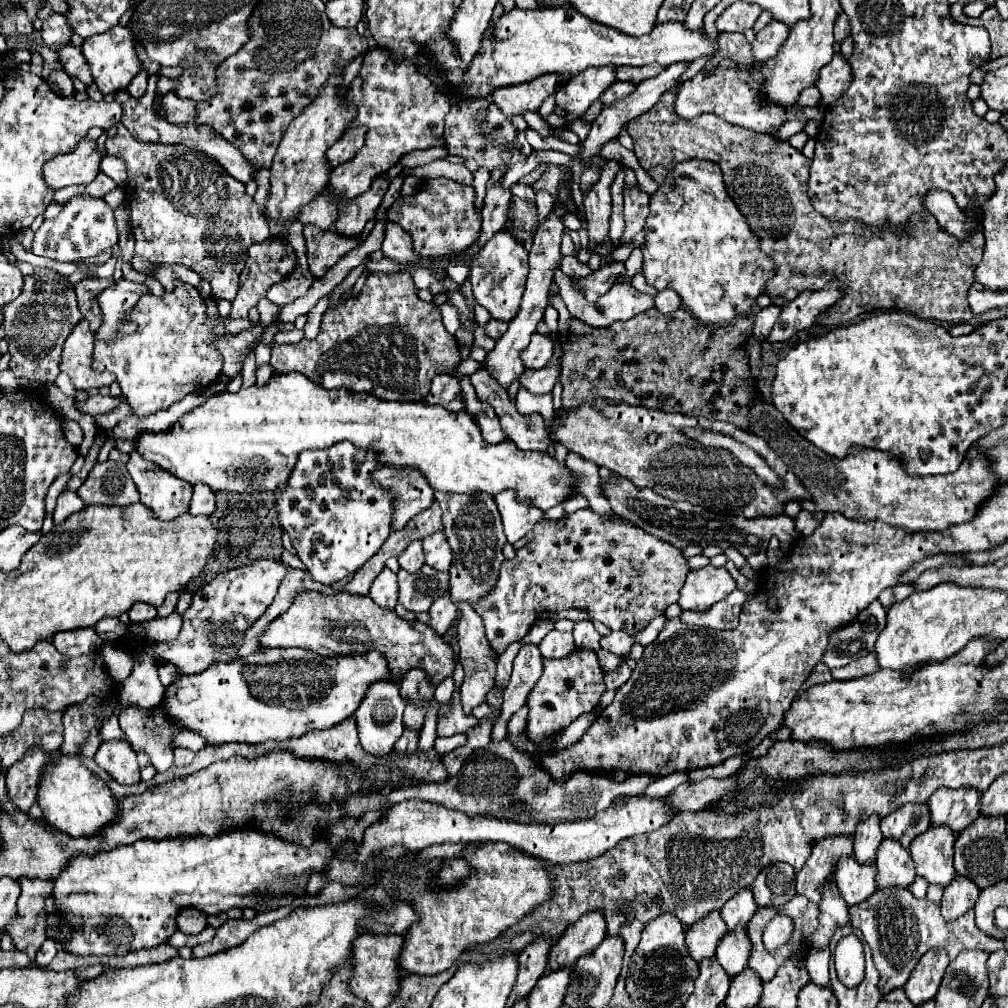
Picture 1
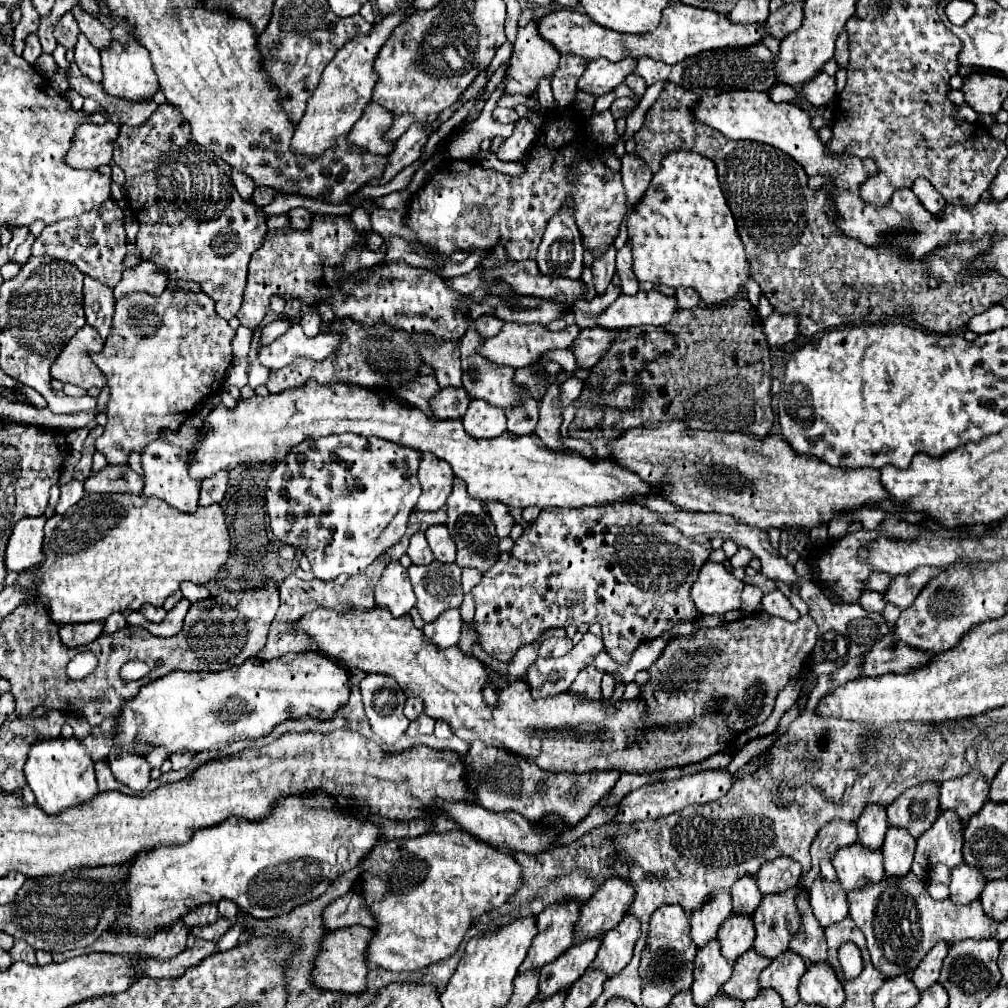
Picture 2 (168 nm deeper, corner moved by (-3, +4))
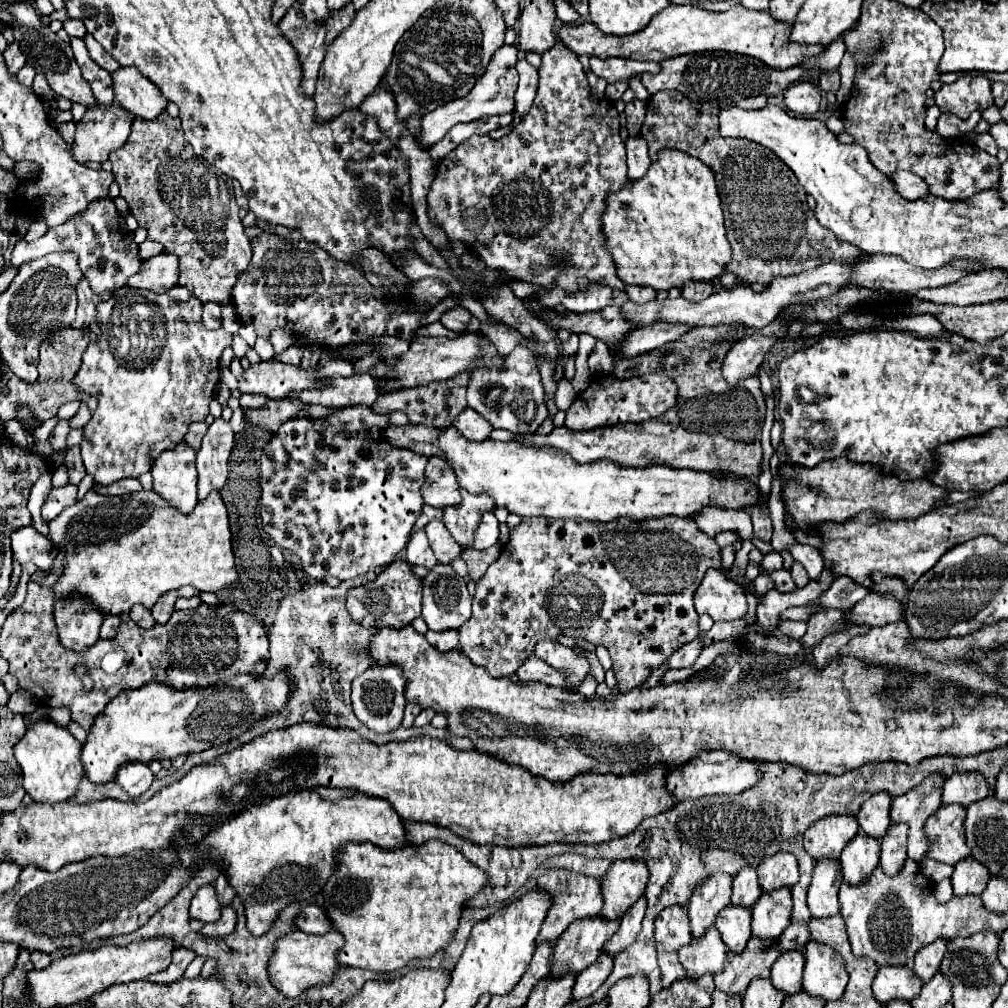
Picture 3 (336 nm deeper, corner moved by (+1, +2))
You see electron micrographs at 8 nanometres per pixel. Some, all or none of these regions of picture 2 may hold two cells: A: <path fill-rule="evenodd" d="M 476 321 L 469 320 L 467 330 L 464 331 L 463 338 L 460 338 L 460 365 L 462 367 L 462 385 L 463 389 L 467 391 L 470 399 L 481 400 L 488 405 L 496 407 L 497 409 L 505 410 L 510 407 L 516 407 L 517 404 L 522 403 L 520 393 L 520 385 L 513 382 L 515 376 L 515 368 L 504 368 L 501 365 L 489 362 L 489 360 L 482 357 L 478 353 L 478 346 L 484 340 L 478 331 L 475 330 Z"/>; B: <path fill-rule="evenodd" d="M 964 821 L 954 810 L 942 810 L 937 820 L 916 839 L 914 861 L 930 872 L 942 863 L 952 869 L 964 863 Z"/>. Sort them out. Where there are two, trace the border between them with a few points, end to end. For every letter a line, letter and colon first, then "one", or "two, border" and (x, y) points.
A: one
B: one

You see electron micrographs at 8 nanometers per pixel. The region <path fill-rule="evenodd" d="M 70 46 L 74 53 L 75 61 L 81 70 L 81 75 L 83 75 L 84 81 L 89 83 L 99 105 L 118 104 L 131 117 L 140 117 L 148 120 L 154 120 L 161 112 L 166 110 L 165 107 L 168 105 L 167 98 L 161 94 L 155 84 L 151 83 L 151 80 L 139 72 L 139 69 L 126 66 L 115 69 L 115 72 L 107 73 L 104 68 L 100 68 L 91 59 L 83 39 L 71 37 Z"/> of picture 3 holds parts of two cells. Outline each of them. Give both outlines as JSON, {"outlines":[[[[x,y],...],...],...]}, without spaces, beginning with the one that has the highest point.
{"outlines":[[[[71,37],[70,46],[74,53],[75,61],[81,70],[81,75],[83,75],[84,81],[89,83],[98,104],[102,106],[114,103],[111,73],[107,73],[104,68],[100,68],[91,59],[83,39]]],[[[119,67],[111,73],[111,78],[114,104],[118,104],[131,117],[154,120],[166,110],[167,98],[139,69]]]]}

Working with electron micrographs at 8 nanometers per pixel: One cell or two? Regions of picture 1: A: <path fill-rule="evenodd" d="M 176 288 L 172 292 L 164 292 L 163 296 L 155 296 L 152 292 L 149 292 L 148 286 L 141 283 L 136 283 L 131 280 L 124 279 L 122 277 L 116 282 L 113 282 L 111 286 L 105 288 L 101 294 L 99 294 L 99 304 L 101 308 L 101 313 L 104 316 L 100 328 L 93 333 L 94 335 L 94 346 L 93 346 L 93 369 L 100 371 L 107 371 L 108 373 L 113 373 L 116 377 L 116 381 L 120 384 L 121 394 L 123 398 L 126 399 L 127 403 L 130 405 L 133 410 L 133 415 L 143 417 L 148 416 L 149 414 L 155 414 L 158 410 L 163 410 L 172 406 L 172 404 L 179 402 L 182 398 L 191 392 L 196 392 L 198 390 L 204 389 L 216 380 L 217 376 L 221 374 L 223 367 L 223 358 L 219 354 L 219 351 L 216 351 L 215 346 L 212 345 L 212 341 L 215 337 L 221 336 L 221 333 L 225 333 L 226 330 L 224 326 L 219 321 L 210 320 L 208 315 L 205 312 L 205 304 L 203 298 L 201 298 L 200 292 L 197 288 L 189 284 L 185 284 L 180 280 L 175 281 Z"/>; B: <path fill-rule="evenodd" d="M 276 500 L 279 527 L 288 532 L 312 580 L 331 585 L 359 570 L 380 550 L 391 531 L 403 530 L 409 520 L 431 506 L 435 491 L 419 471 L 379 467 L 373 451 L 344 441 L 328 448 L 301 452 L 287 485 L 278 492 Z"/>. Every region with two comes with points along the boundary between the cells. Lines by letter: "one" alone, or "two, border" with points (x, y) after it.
A: two, border (148, 292), (128, 314), (136, 324), (135, 331), (109, 341), (95, 341)
B: two, border (378, 467), (370, 474), (370, 477), (392, 496), (391, 530)

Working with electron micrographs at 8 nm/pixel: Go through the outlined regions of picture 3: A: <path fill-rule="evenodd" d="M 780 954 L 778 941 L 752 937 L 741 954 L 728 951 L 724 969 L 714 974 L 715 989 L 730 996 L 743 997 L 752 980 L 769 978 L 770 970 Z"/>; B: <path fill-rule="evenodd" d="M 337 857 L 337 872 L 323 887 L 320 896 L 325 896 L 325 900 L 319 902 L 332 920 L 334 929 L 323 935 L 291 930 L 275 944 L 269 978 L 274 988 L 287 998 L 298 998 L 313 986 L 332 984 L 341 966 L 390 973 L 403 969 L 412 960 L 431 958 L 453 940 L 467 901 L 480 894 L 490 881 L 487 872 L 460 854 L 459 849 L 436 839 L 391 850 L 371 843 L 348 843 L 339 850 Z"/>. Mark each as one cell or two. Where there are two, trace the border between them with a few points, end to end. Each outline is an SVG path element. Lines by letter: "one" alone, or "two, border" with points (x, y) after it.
A: one
B: two, border (334, 929), (344, 939), (344, 943), (336, 955), (341, 965)

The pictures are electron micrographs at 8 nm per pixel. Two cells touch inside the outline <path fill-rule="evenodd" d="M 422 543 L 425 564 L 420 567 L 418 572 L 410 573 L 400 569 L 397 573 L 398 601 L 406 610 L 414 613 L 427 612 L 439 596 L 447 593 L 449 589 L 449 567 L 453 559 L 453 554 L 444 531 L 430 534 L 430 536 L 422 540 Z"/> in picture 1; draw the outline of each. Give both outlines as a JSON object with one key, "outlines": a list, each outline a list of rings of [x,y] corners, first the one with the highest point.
{"outlines":[[[[444,531],[430,534],[422,543],[425,564],[436,571],[449,573],[453,554]]],[[[423,564],[418,572],[410,573],[400,569],[397,573],[398,601],[406,610],[424,613],[432,604],[447,593],[449,573],[439,572]]]]}

